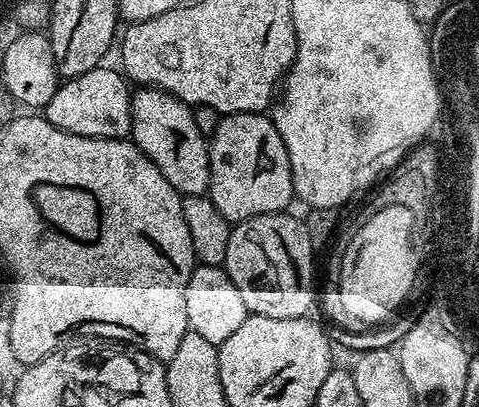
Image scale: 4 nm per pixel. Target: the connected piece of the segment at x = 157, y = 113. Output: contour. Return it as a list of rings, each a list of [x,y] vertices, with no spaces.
[[[138,87],[130,98],[130,131],[138,150],[156,167],[172,187],[185,196],[203,195],[210,187],[210,147],[203,137],[191,106],[173,93],[157,87]]]

